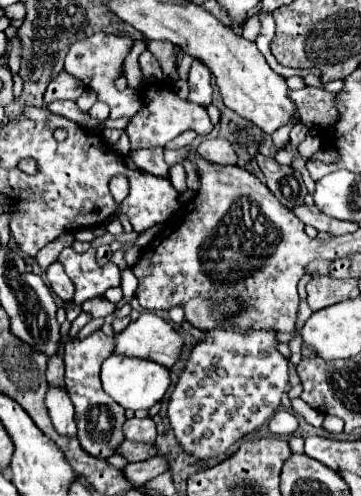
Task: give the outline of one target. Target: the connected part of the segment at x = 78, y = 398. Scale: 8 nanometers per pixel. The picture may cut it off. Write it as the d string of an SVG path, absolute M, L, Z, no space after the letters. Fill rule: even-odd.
M102 329L94 331L86 339L68 341L64 347L64 363L66 363L64 383L76 407L76 425L78 425L76 437L88 455L100 459L108 459L110 455L114 455L116 445L124 441L122 433L122 425L126 421L124 409L116 401L112 401L112 397L106 395L100 385L100 365L112 351L114 351L114 339L108 337Z

